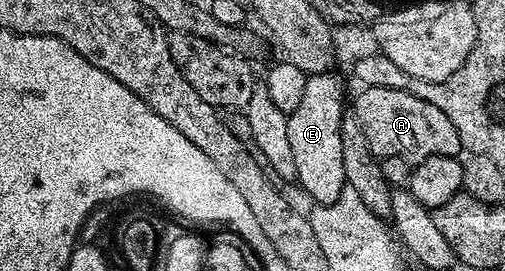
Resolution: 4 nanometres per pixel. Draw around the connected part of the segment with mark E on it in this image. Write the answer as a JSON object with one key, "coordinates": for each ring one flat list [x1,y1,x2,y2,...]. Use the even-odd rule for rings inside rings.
{"coordinates":[[335,73,309,74,306,89,298,108,288,115,286,133,290,136,290,148,294,151,295,181,313,199,317,206,334,204,342,196,344,169,342,168,342,132,341,120,342,86]]}

